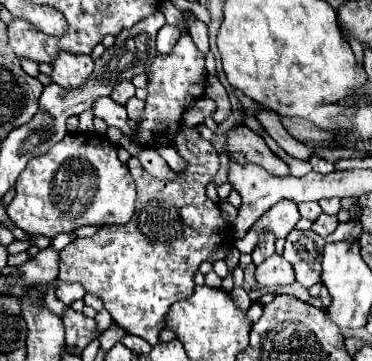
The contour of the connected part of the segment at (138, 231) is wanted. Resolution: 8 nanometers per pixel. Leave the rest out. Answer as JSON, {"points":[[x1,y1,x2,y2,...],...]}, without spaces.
{"points":[[180,128,174,136,176,152,186,160,186,168,174,180,158,180,150,176,138,158,128,160,130,174,138,186,136,210,128,224,124,226,102,226,90,238,76,238,64,250,60,250,60,280,78,282,86,292,102,298,104,308,110,312,112,320,128,330,134,336,144,338,148,344,160,344,160,332,166,328,166,316,170,306,178,300,192,296,194,292,194,274,202,262,224,260,226,254,234,248,234,228,222,218,220,206,206,196,206,184,218,172,218,152,214,146,204,140,196,128]]}

